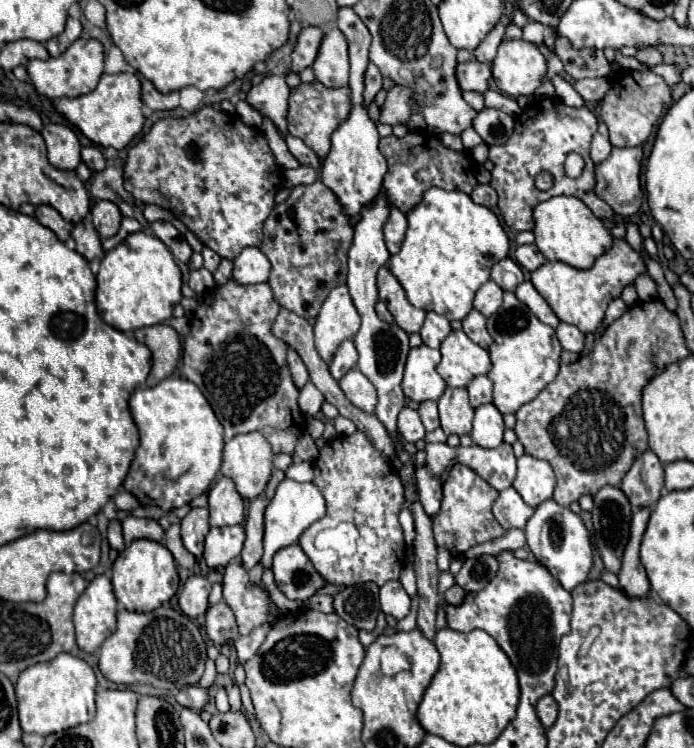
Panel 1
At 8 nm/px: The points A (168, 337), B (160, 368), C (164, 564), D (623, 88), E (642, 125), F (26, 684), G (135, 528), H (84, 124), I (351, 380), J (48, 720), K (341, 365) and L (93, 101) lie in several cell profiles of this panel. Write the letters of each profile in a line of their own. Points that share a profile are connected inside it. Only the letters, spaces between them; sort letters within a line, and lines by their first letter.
A B
C
D E
F J
G
H L
I
K

